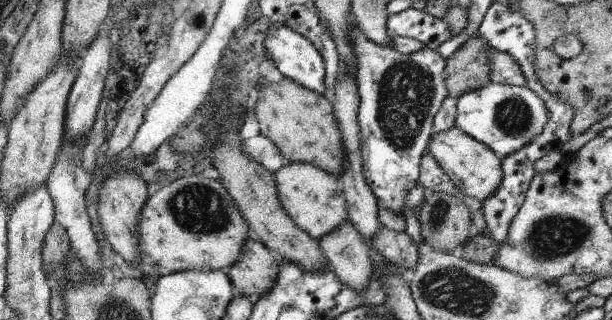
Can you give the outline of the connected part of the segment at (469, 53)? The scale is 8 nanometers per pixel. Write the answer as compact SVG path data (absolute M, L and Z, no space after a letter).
M473 35L446 60L445 85L448 96L459 99L491 83L490 56L488 56L491 50L496 49L493 49L487 40L479 35Z

